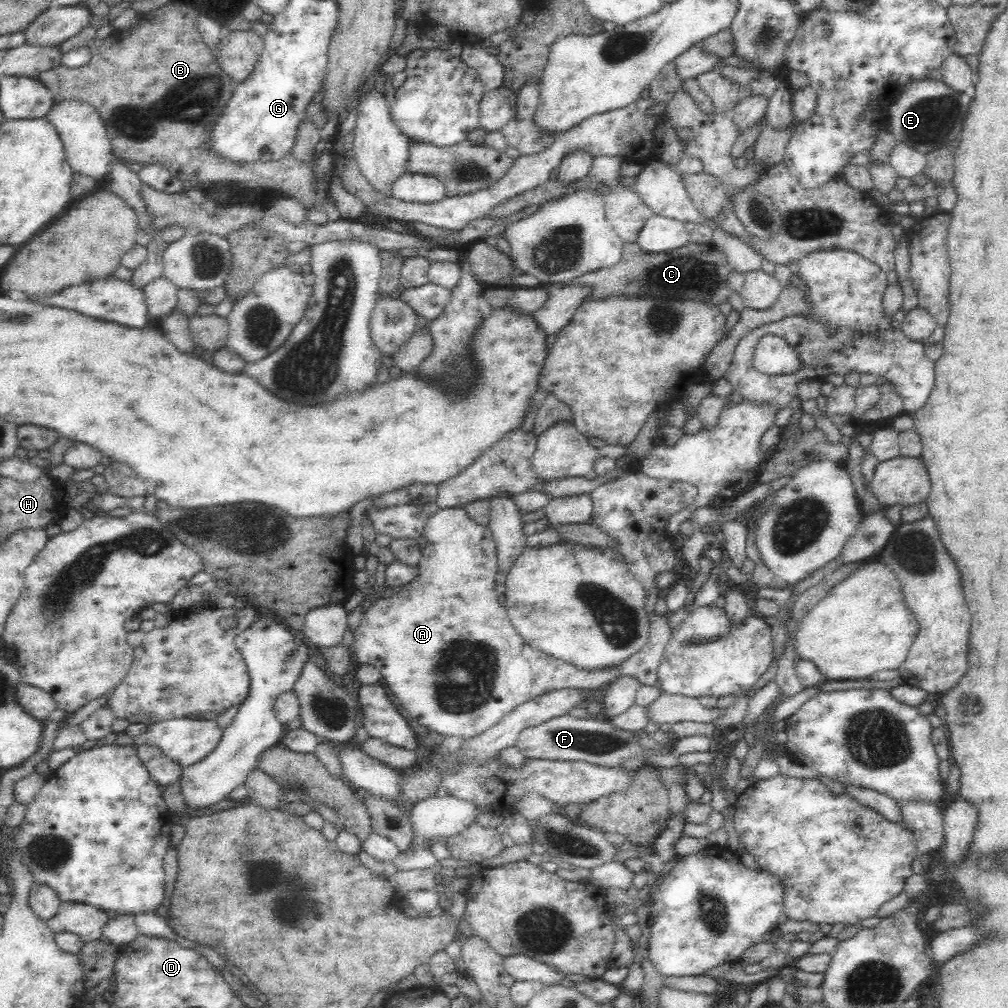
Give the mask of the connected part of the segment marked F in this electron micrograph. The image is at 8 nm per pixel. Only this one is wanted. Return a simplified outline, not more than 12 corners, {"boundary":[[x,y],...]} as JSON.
{"boundary":[[566,714],[525,729],[526,759],[620,767],[645,751],[608,720]]}

